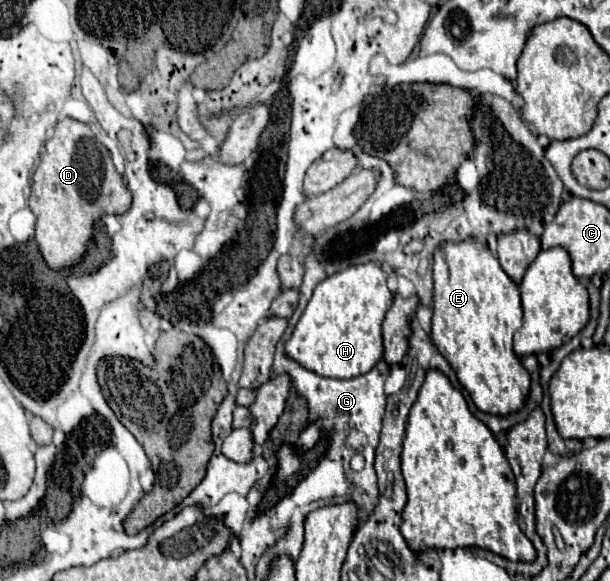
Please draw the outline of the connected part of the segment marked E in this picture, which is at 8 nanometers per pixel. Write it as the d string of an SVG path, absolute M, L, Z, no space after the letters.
M465 240L457 244L443 244L435 252L433 280L435 280L435 304L433 304L433 324L431 338L437 350L445 356L457 374L459 384L469 392L475 406L493 416L509 416L519 412L531 390L531 378L521 364L521 358L513 352L513 336L523 324L521 296L517 284L501 270L499 260L489 248L483 248L475 240Z

